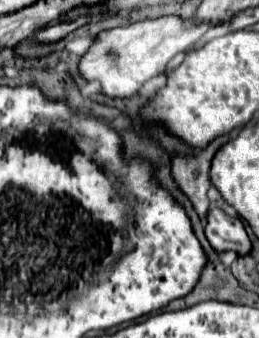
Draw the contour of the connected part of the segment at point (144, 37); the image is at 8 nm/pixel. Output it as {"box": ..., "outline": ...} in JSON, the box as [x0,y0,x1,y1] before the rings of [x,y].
{"box":[80,16,208,98],"outline":[[[164,16],[102,32],[90,46],[90,50],[82,56],[80,72],[86,80],[98,80],[102,84],[102,92],[110,98],[134,96],[150,78],[166,70],[166,64],[174,54],[194,44],[208,28],[208,24],[192,26],[178,16]]]}

